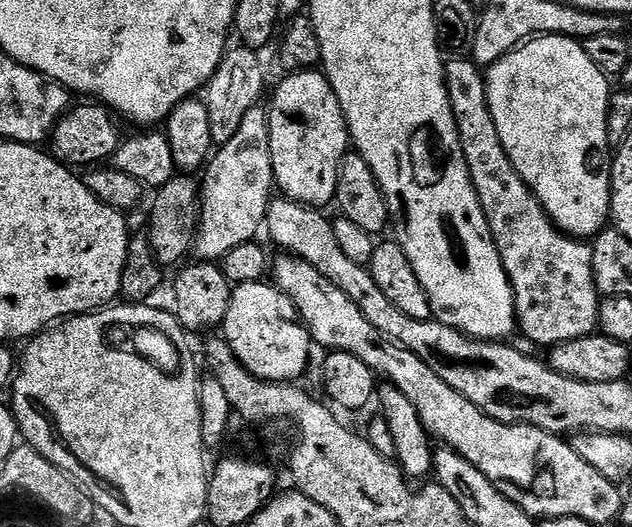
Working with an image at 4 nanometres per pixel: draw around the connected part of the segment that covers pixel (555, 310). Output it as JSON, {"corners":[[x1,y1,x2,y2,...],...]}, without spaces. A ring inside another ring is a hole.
{"corners":[[451,59,446,62,445,72,449,103,459,128,459,142,471,182,485,211,491,242,501,255,513,287,518,332,523,332,533,344,546,347,592,336,599,328,601,294,593,279,591,245,586,240,567,236,551,222,513,167,509,155,505,155,501,135,497,135,497,123,493,123,489,111,484,70,474,60]]}

